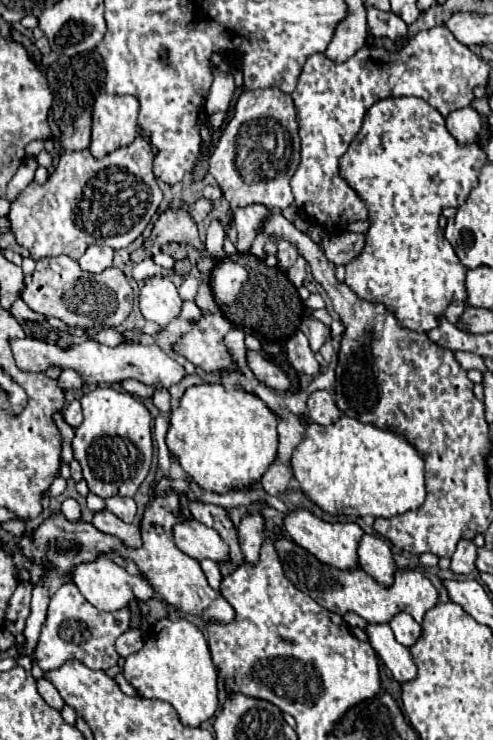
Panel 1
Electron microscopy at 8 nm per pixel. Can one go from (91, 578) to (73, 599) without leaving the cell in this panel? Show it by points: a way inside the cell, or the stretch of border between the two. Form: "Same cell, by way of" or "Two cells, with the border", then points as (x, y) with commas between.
Two cells, with the border (71, 582), (74, 582), (78, 586), (80, 593), (100, 611), (116, 612), (125, 606), (129, 606)

